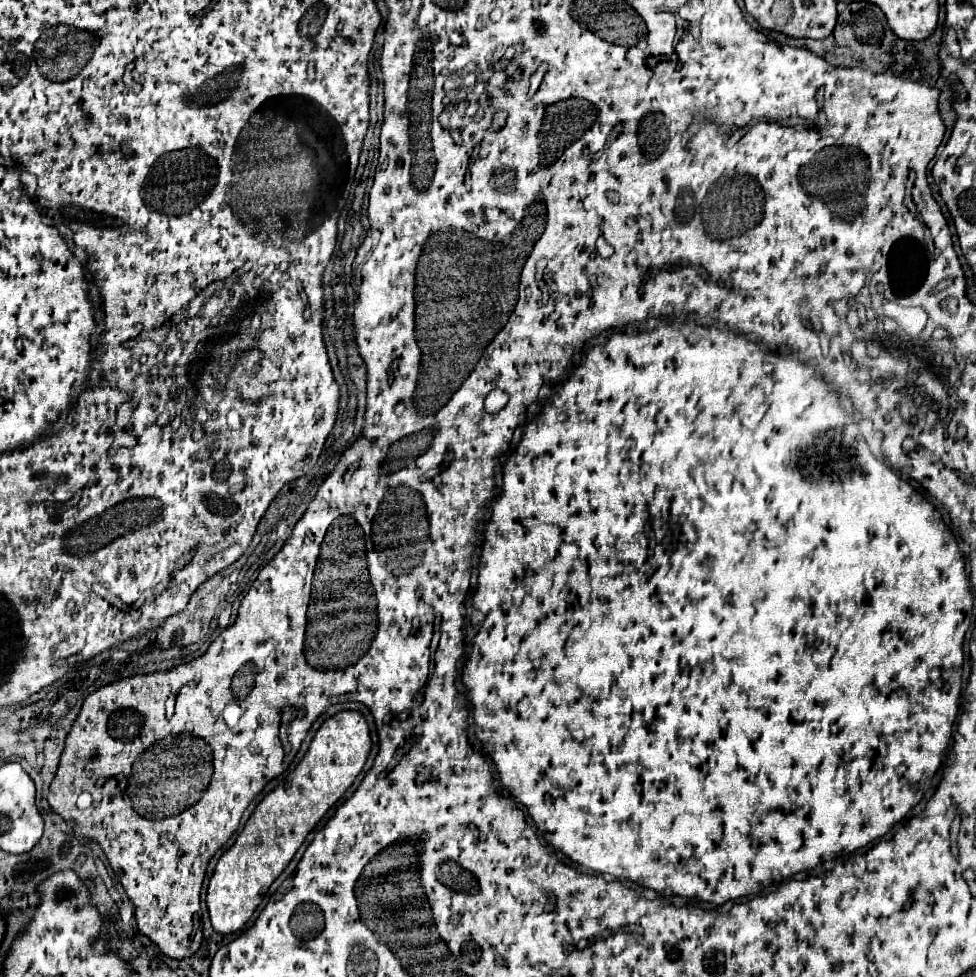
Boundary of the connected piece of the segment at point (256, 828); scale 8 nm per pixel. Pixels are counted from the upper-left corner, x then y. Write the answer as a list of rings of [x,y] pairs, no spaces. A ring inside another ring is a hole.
[[[340,711],[324,721],[308,753],[290,773],[288,787],[276,787],[258,803],[234,845],[218,859],[206,893],[210,923],[216,933],[230,935],[246,925],[272,881],[296,855],[306,835],[360,775],[370,749],[370,729],[360,711]]]

